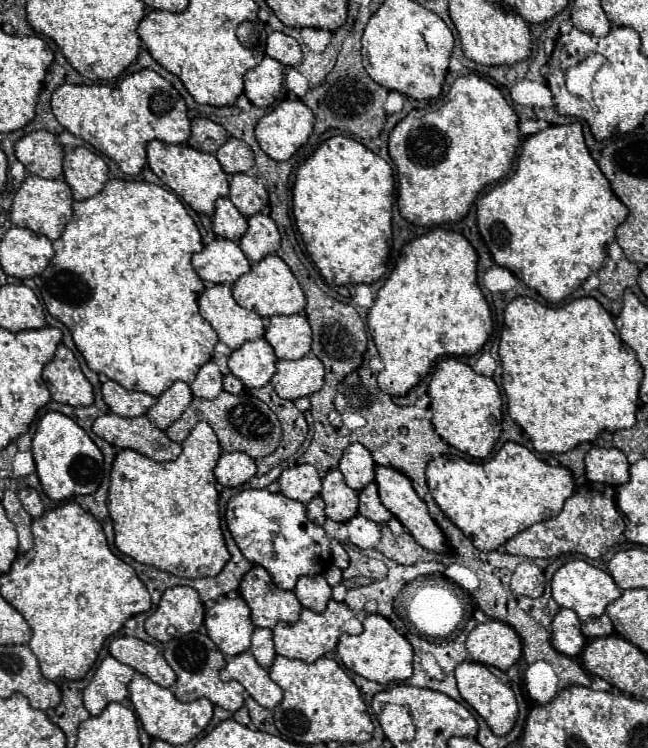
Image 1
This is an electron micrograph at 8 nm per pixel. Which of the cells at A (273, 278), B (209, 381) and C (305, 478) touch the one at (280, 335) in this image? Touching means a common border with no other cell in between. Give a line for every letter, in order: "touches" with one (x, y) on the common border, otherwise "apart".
A: touches (283, 314)
B: apart
C: apart

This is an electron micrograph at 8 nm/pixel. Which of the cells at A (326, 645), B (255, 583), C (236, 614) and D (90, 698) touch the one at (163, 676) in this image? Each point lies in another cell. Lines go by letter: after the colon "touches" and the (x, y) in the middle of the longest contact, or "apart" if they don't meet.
A: apart
B: apart
C: apart
D: touches (121, 662)

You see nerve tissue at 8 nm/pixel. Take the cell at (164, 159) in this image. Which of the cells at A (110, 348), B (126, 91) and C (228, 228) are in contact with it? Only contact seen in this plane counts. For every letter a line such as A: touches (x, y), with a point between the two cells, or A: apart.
A: touches (177, 195)
B: touches (161, 141)
C: touches (215, 203)

